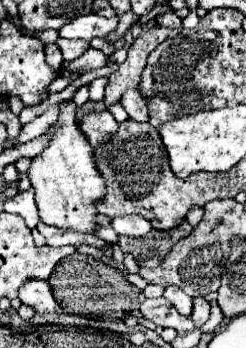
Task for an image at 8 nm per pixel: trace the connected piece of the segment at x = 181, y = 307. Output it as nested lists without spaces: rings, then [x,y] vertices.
[[[168,287],[164,291],[164,297],[178,309],[180,315],[190,317],[190,313],[192,313],[192,299],[184,291],[180,291],[178,287]]]

